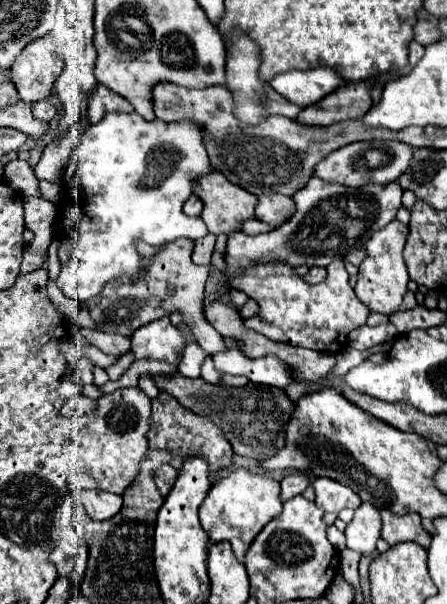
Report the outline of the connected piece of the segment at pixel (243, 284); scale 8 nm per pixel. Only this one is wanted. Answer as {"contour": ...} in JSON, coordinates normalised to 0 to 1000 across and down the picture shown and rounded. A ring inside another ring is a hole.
{"contour":[[[763,430],[736,437],[732,460],[709,474],[682,470],[642,437],[562,444],[535,464],[517,464],[517,470],[566,493],[584,510],[575,523],[546,530],[548,540],[615,566],[651,573],[754,586],[776,573],[776,553],[812,540],[830,520],[830,513],[794,490],[790,477],[781,477],[781,454]]]}

